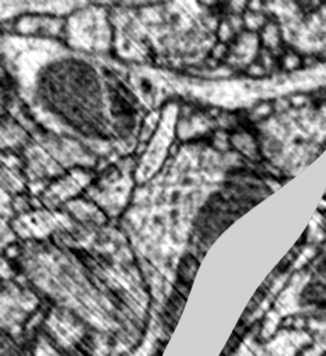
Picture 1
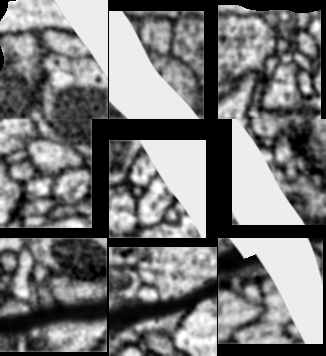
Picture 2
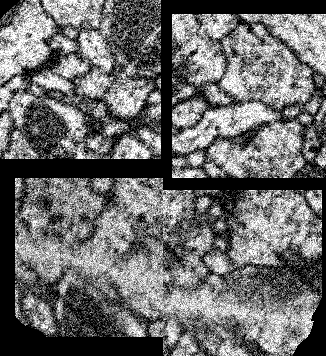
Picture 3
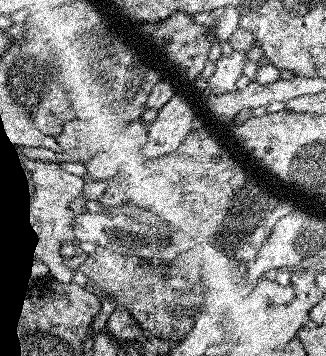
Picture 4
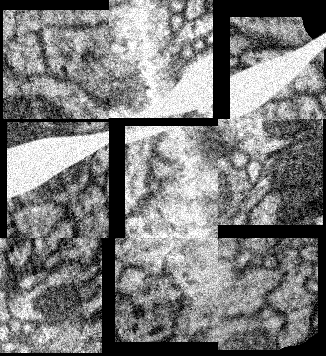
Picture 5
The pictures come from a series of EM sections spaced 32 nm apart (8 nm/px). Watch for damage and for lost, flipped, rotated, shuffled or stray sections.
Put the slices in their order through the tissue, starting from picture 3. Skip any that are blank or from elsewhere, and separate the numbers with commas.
3, 2, 5, 4, 1

